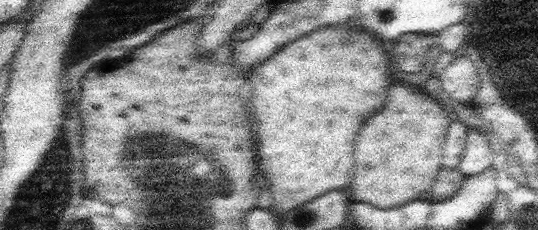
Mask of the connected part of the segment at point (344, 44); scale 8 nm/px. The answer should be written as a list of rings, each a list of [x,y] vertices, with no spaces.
[[[345,26],[319,28],[294,42],[248,73],[258,120],[257,165],[266,179],[273,213],[290,212],[332,190],[350,186],[354,178],[354,144],[364,122],[382,110],[390,88],[389,58],[382,44],[365,30]]]

